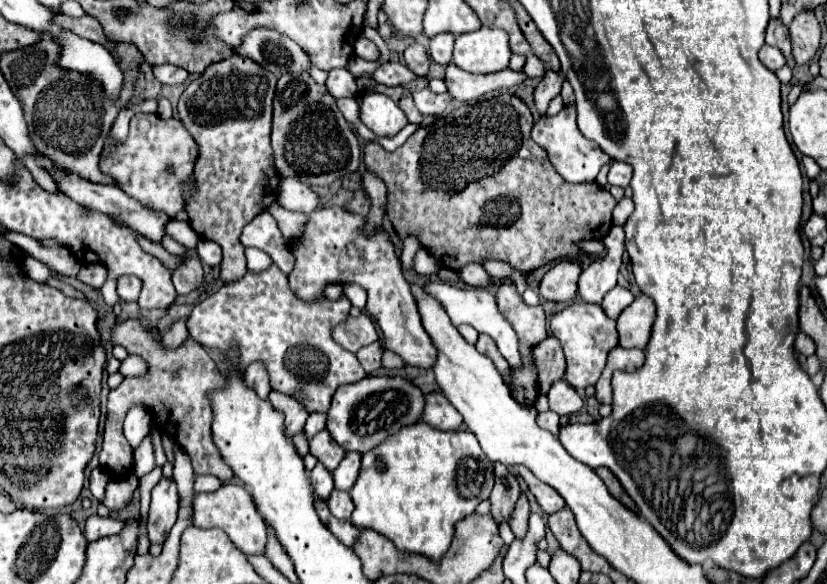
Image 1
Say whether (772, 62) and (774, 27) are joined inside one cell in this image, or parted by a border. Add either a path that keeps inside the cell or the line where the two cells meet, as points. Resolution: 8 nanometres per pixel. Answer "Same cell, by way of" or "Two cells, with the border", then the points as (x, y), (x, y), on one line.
Two cells, with the border (765, 43), (775, 46), (782, 52), (786, 59), (786, 65)

